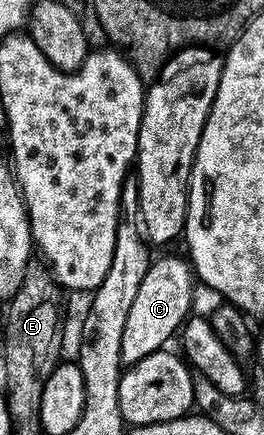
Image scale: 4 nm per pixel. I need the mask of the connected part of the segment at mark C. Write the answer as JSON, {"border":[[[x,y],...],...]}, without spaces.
{"border":[[[164,255],[148,268],[142,285],[134,296],[134,305],[130,305],[130,314],[126,316],[126,326],[122,329],[122,364],[131,365],[150,357],[150,353],[167,348],[168,338],[175,336],[189,318],[192,307],[192,283],[194,272],[187,258],[176,255]]]}

